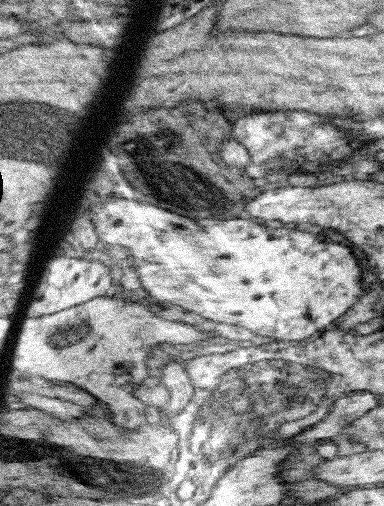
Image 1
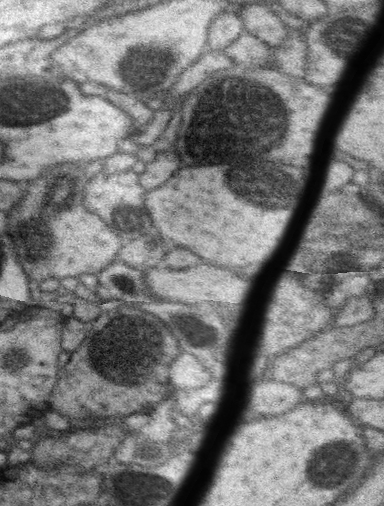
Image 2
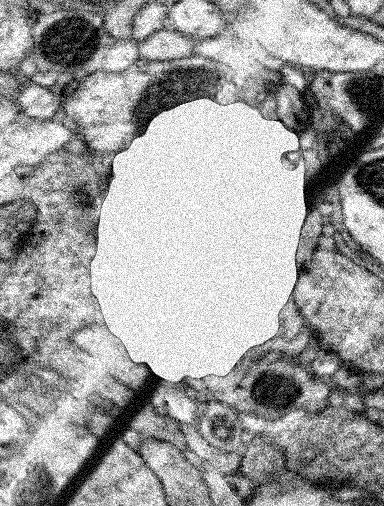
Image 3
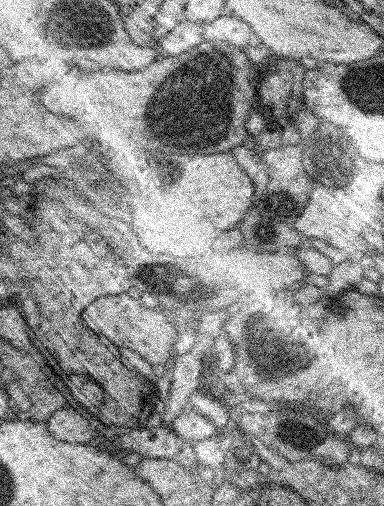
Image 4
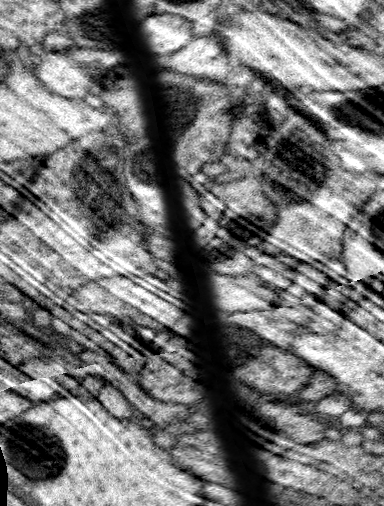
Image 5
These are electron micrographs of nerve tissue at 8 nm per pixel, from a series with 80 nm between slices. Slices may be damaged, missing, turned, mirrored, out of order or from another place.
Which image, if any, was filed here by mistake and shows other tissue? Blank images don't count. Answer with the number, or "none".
1

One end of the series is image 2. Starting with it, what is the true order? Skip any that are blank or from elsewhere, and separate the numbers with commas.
2, 4, 3, 5

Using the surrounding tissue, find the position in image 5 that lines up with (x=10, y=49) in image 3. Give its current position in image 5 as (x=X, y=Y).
(x=32, y=24)

